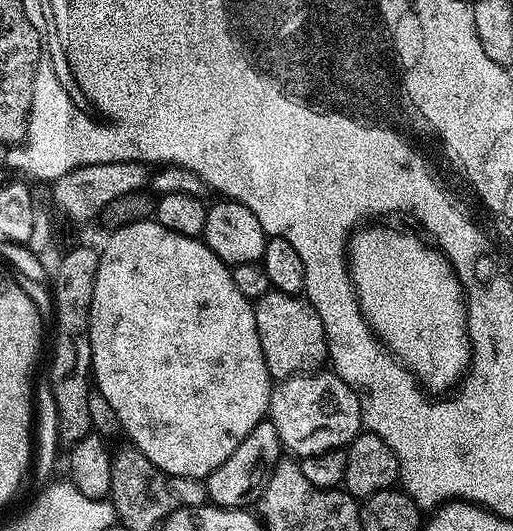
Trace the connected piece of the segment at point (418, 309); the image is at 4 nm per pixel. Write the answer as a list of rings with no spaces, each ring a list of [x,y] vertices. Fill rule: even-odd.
[[[373,224],[370,230],[361,228],[354,233],[347,247],[347,273],[353,279],[353,287],[357,291],[357,302],[361,305],[361,313],[372,327],[374,334],[381,339],[390,354],[398,359],[402,366],[408,366],[409,370],[416,375],[418,382],[429,392],[449,392],[460,383],[464,373],[469,369],[471,351],[469,349],[469,335],[465,324],[465,291],[461,289],[461,281],[457,279],[457,273],[441,252],[432,245],[424,246],[413,234],[400,234],[397,230],[388,230],[385,226]]]

